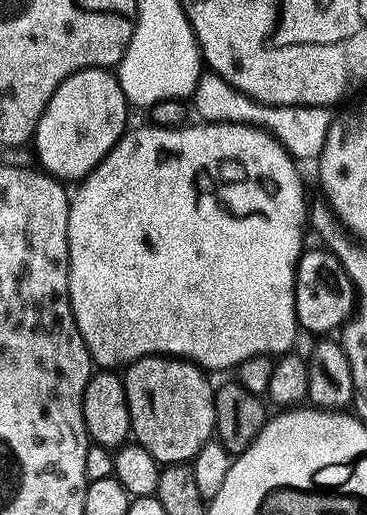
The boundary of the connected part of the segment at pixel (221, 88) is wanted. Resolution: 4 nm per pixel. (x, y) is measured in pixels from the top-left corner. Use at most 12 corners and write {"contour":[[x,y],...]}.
{"contour":[[205,72],[192,98],[207,124],[256,126],[295,160],[319,160],[335,112],[276,108]]}

